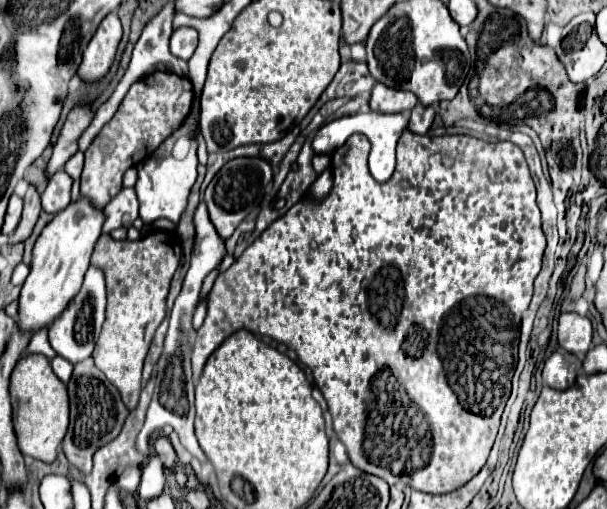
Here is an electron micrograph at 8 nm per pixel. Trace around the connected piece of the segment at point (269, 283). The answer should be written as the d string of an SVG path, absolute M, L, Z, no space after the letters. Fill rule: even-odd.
M405 129L397 141L395 173L385 183L375 181L369 173L367 167L369 149L371 149L369 139L361 133L353 133L345 141L345 145L331 155L331 169L333 169L331 193L319 203L311 203L311 201L295 203L283 217L275 219L261 233L261 237L255 239L225 273L217 277L209 293L205 323L199 327L195 339L195 349L191 359L193 377L199 379L209 355L229 335L233 335L239 329L255 331L255 335L267 335L271 339L277 339L279 343L285 343L289 349L297 351L299 361L303 361L313 371L315 385L321 389L329 413L333 417L333 429L337 437L345 443L349 459L355 467L385 479L389 485L401 483L425 493L447 493L459 489L459 485L465 485L485 465L497 435L501 413L511 393L511 379L517 365L515 349L519 341L519 321L532 299L533 281L541 271L541 259L545 249L539 209L535 203L535 185L529 175L529 167L525 163L523 151L509 141L491 143L471 135L431 137L431 135L415 135L409 129ZM443 153L453 155L455 163L451 169L445 169L441 165ZM371 411L379 413L379 417L369 417Z

